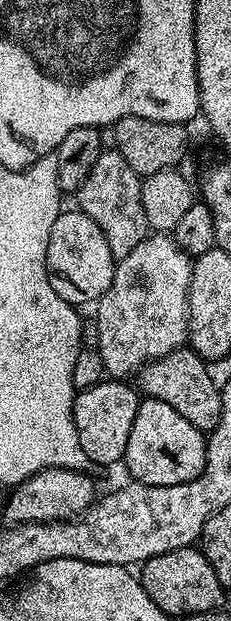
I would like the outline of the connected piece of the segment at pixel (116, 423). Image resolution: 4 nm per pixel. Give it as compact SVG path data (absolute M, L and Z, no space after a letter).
M110 377L91 388L80 390L73 401L73 425L77 425L77 441L81 441L81 449L85 449L88 460L95 463L115 463L124 458L129 445L129 433L133 429L133 417L137 417L137 409L141 395L130 382Z

